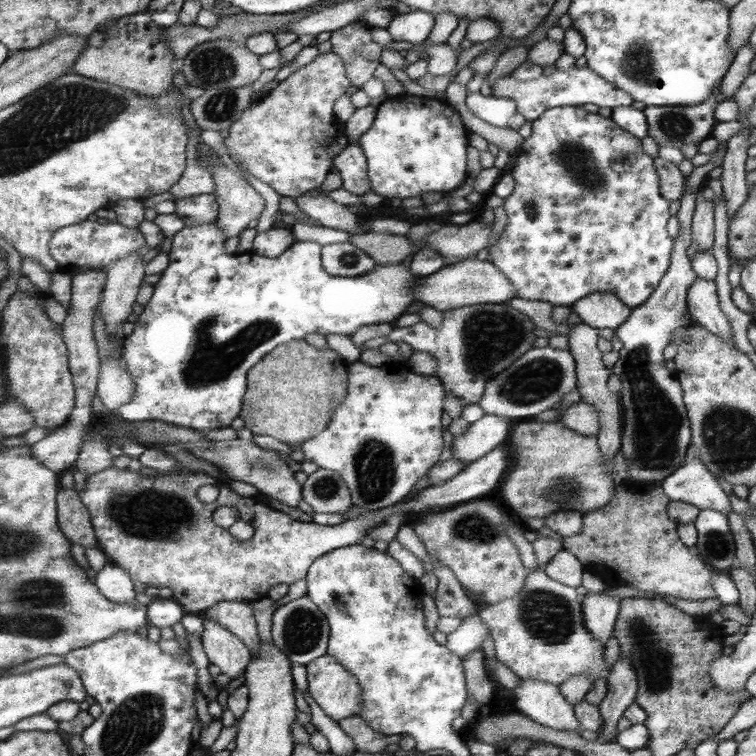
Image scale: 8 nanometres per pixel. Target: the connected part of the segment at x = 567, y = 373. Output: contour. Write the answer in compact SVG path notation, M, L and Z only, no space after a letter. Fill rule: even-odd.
M552 347L532 348L517 358L508 368L495 374L486 384L485 392L477 403L485 414L507 417L513 421L525 421L535 417L544 410L556 408L563 394L576 389L575 358L569 350L554 349Z

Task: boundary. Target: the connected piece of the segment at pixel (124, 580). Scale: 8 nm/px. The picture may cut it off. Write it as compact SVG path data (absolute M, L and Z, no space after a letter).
M111 560L105 562L102 571L96 575L95 583L98 590L113 602L132 602L136 598L133 580Z

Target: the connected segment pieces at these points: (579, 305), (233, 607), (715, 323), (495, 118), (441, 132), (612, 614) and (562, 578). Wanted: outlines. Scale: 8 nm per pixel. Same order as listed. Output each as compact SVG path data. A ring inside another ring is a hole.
M597 292L582 297L571 307L583 323L600 329L610 327L615 330L629 318L632 308L612 293Z
M219 602L205 610L203 617L212 617L235 634L252 654L259 650L261 642L257 633L254 607L243 602Z
M697 276L688 291L687 306L698 322L727 342L733 342L734 329L720 308L715 281L707 281Z
M466 91L467 108L474 116L498 128L504 128L517 113L516 102L510 98L483 96L481 92Z
M402 94L387 100L380 105L372 126L362 133L357 144L367 158L367 173L371 190L386 199L412 198L424 192L448 193L460 188L466 178L466 146L468 130L464 128L460 113L448 104L440 104L428 97L416 97Z
M608 584L607 590L602 592L587 594L582 600L586 627L589 633L593 634L593 638L597 638L599 644L604 647L613 636L621 601L621 598L604 594L610 590L610 586L612 585Z
M565 549L555 554L543 570L550 578L574 589L582 585L582 576L585 572L583 564Z

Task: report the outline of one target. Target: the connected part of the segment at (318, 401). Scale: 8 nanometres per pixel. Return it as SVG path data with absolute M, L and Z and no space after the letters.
M305 340L277 346L249 370L248 392L245 393L244 411L240 414L245 427L254 435L271 436L286 445L301 445L328 428L349 386L349 365L330 347L316 349Z

